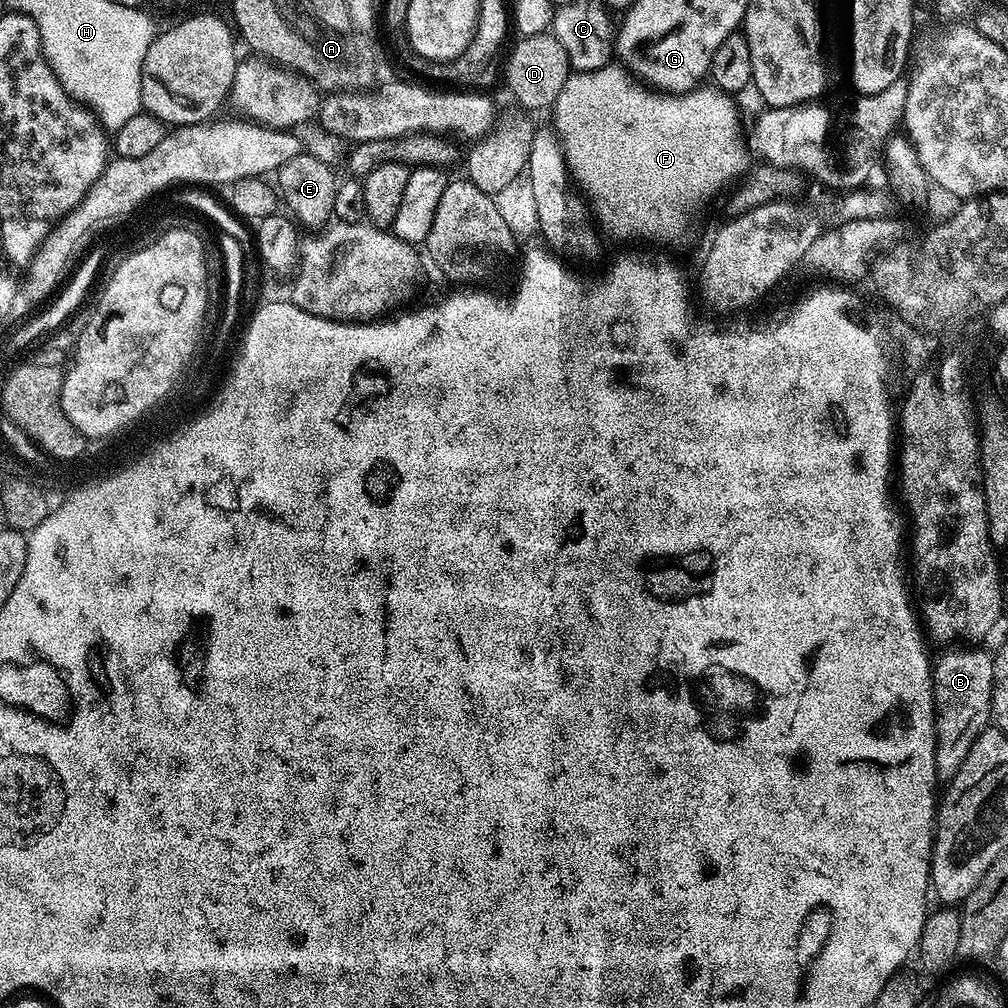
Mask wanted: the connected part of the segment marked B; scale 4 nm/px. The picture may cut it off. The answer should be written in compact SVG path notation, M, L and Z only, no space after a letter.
M963 646L948 653L944 662L933 672L933 692L937 704L936 715L936 775L944 782L952 780L962 766L970 746L985 731L992 720L993 655Z

